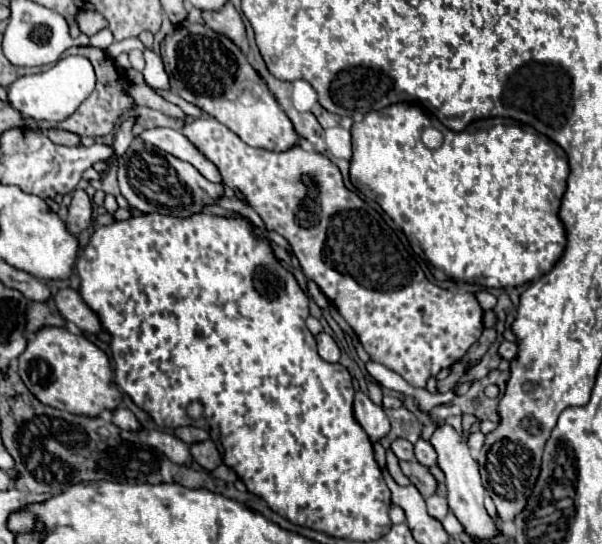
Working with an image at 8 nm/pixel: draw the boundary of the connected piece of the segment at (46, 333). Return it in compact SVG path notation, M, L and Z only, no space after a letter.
M42 327L18 357L18 373L38 401L68 413L96 417L104 409L112 411L120 401L106 353L64 327Z

